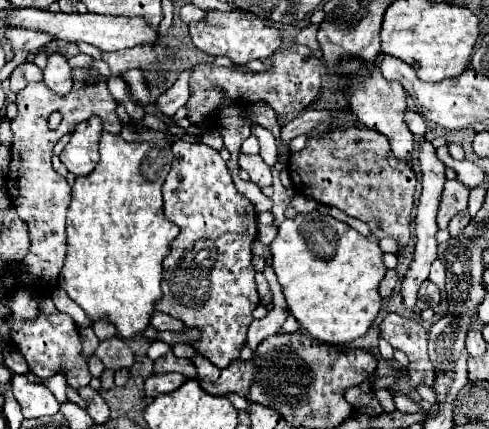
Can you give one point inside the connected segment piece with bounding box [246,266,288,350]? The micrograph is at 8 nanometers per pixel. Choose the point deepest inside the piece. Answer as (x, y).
(259, 329)

